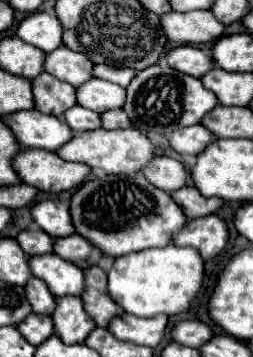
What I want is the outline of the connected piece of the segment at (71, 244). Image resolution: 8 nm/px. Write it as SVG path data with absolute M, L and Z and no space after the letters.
M70 234L68 238L56 238L54 252L60 258L70 260L72 264L76 264L80 268L98 264L98 258L102 258L102 252L98 252L94 246L88 246L86 238L78 236L78 234Z

